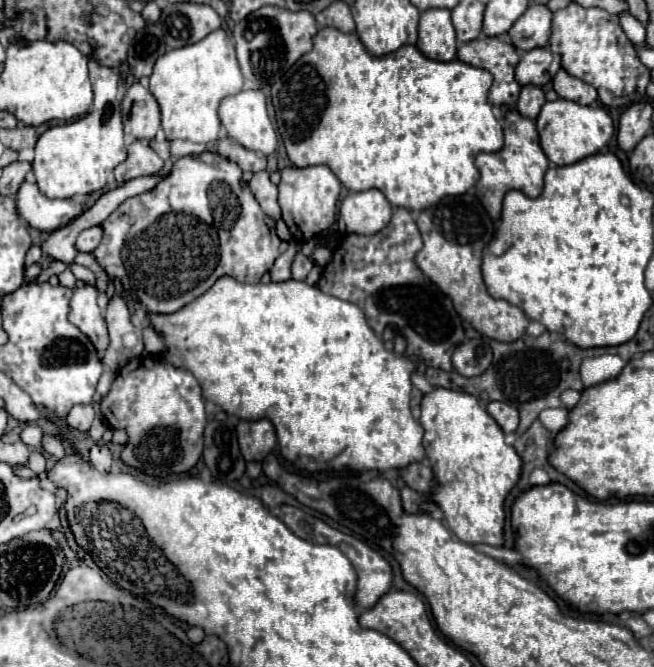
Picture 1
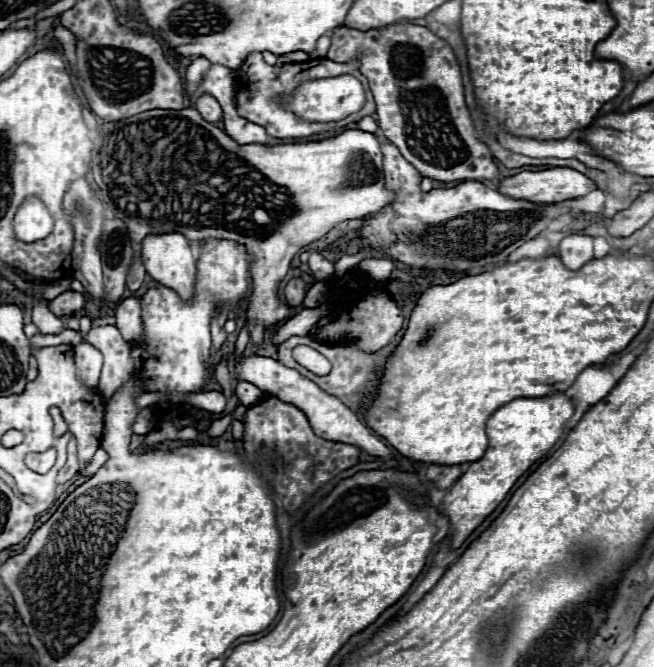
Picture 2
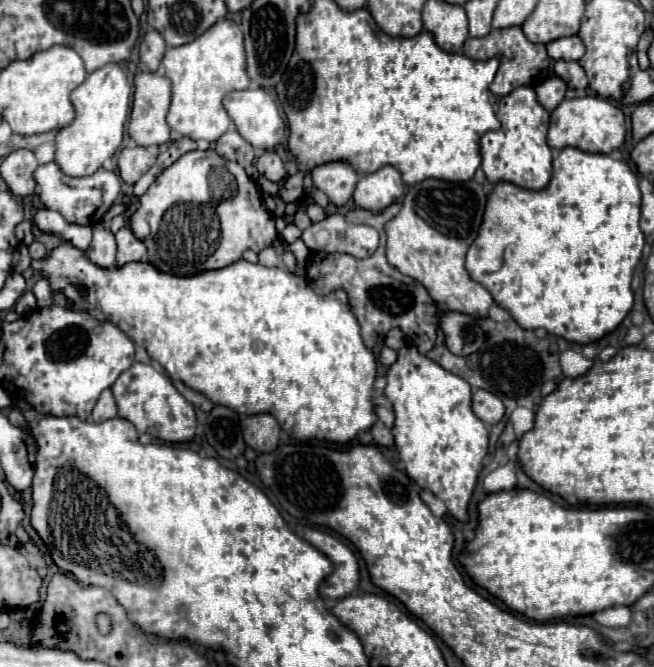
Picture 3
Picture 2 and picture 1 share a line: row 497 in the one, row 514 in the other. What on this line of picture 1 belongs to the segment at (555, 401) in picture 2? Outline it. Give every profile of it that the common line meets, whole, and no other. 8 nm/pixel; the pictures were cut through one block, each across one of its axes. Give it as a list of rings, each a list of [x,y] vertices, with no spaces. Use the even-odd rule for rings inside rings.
[[[436,388],[424,396],[420,424],[424,428],[422,444],[426,456],[434,456],[434,464],[438,464],[438,472],[442,472],[438,484],[438,506],[442,508],[450,530],[466,544],[488,544],[496,548],[504,546],[504,502],[510,490],[518,484],[518,476],[522,474],[522,458],[512,446],[506,444],[502,428],[486,410],[480,408],[474,396],[446,388]]]

